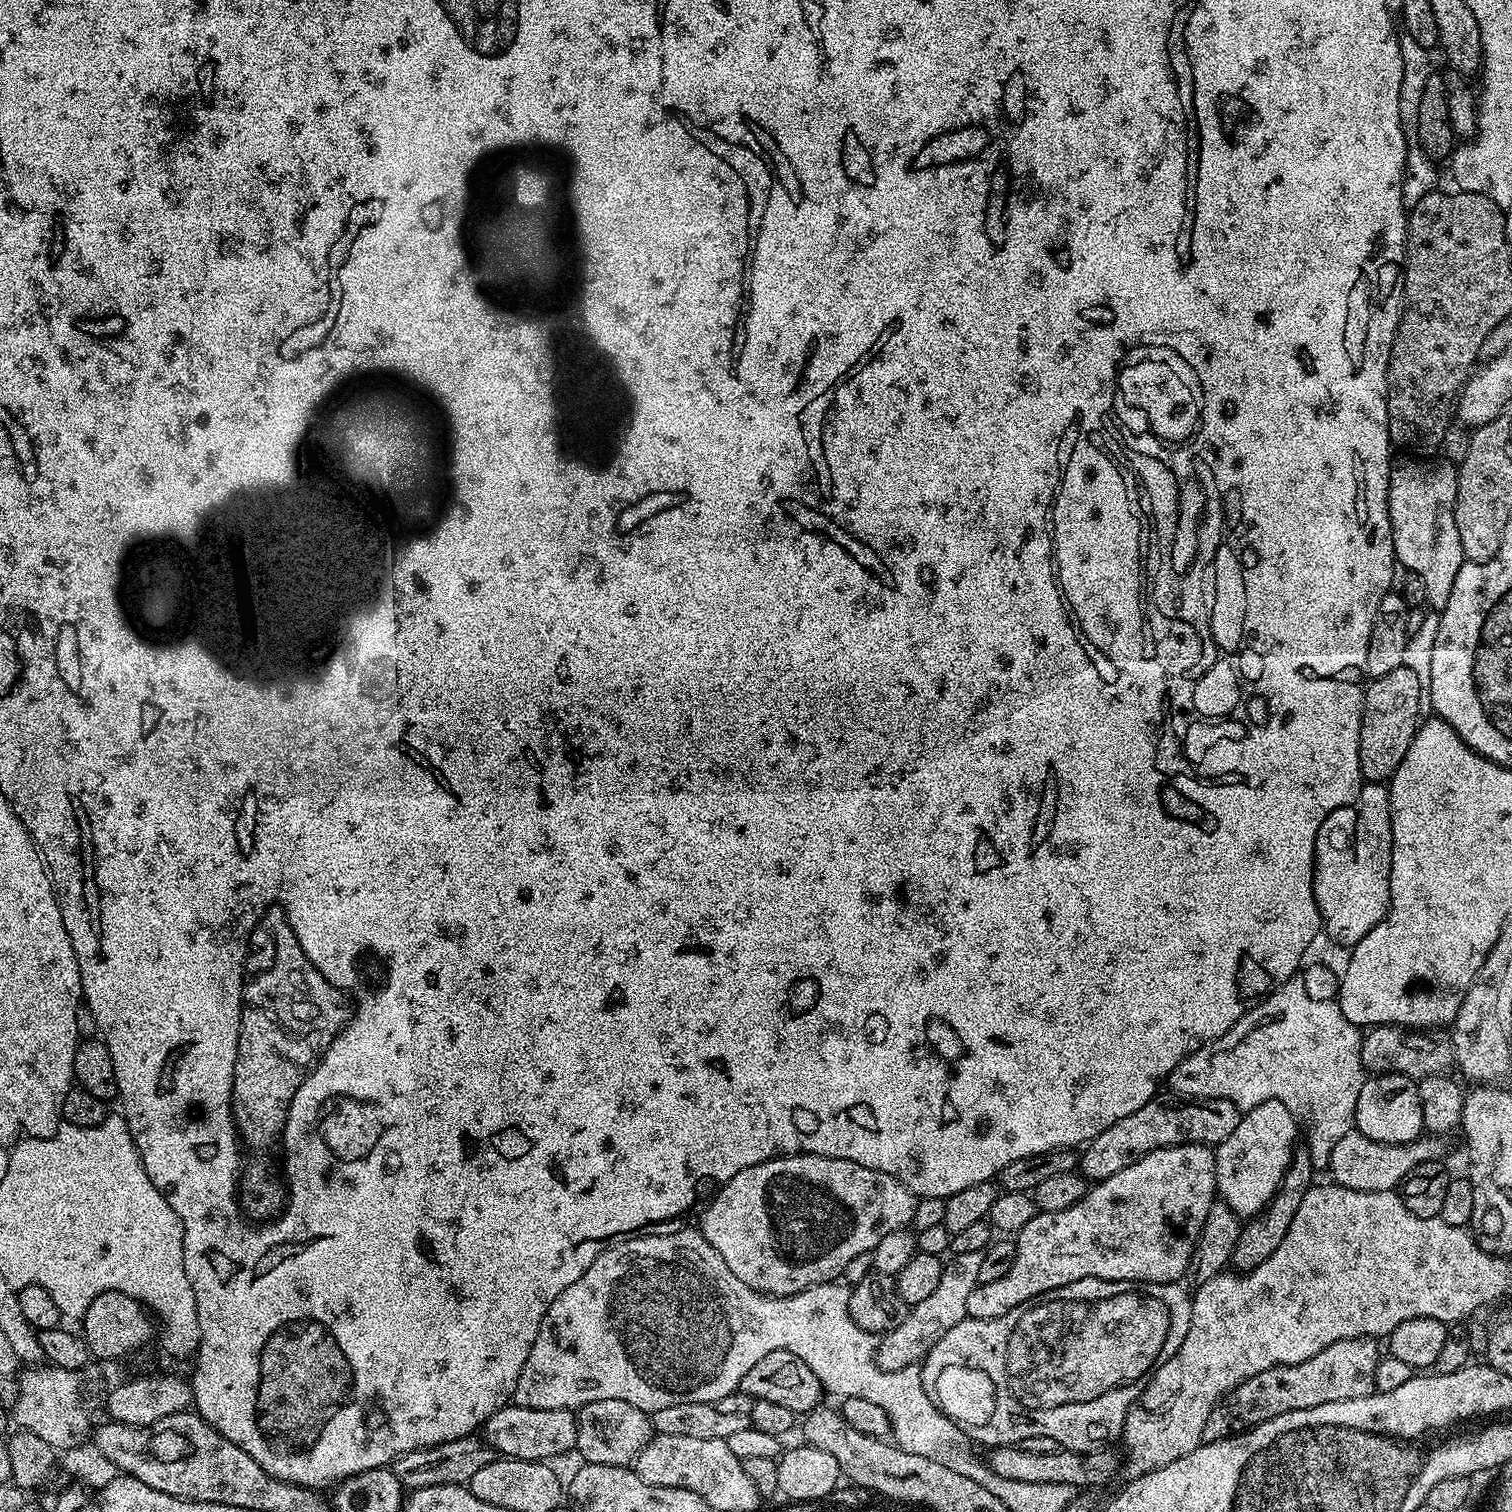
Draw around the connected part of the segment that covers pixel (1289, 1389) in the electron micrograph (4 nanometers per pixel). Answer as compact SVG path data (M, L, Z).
M1367 1336L1339 1340L1318 1350L1314 1358L1306 1358L1301 1364L1280 1364L1246 1378L1210 1414L1204 1431L1204 1443L1229 1440L1231 1436L1239 1436L1262 1422L1294 1410L1373 1395L1377 1391L1376 1371L1382 1359L1381 1345L1379 1348L1376 1344L1379 1343Z

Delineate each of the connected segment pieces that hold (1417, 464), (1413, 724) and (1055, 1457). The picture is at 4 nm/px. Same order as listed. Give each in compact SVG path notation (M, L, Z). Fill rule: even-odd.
M1404 460L1391 469L1388 478L1388 517L1392 523L1392 545L1397 561L1406 562L1414 574L1426 585L1426 604L1429 609L1443 610L1450 602L1450 590L1454 590L1454 578L1466 562L1462 541L1458 538L1458 522L1454 522L1456 505L1457 469L1447 462L1431 464L1428 460Z
M1405 667L1375 677L1365 687L1360 719L1360 774L1365 781L1387 782L1402 766L1402 758L1406 758L1406 750L1410 750L1410 742L1422 720L1420 697L1418 677Z
M999 1445L995 1447L991 1458L988 1458L991 1469L1001 1480L1014 1482L1030 1482L1031 1484L1061 1484L1074 1490L1092 1488L1095 1484L1104 1484L1122 1468L1119 1455L1112 1453L1111 1447L1105 1447L1099 1452L1080 1455L1068 1449L1061 1448L1054 1454L1030 1454L1023 1446Z

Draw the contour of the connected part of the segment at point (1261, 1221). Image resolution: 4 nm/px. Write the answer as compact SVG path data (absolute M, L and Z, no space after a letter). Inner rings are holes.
M1307 1150L1293 1151L1288 1172L1282 1178L1280 1189L1273 1194L1272 1201L1259 1216L1249 1219L1243 1225L1240 1241L1237 1242L1232 1255L1232 1264L1240 1267L1237 1269L1241 1273L1251 1272L1259 1264L1266 1262L1266 1258L1270 1258L1270 1254L1274 1254L1278 1246L1282 1246L1282 1238L1286 1238L1286 1230L1290 1230L1290 1222L1294 1222L1294 1214L1298 1214L1298 1206L1302 1206L1302 1198L1306 1198L1308 1189L1313 1183L1312 1175L1314 1175L1314 1169L1309 1152Z

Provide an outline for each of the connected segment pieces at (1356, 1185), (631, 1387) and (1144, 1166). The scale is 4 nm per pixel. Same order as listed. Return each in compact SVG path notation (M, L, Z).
M1355 1130L1347 1132L1332 1147L1330 1157L1331 1179L1342 1188L1353 1188L1363 1192L1390 1192L1399 1189L1414 1169L1433 1158L1443 1157L1444 1144L1440 1138L1421 1138L1408 1144L1383 1144Z
M695 1227L680 1228L677 1232L664 1232L661 1236L644 1235L648 1234L636 1234L623 1242L616 1242L605 1248L602 1254L598 1254L598 1258L594 1258L594 1262L590 1262L586 1274L582 1274L582 1278L578 1278L578 1282L566 1286L566 1290L562 1290L562 1294L552 1303L538 1330L538 1338L532 1344L530 1358L526 1358L526 1366L522 1366L522 1374L518 1378L514 1393L515 1407L533 1408L534 1410L562 1410L563 1408L579 1410L590 1402L618 1398L622 1402L630 1402L642 1411L651 1414L662 1410L662 1406L674 1406L678 1402L715 1404L718 1398L726 1398L726 1394L739 1389L742 1378L746 1378L746 1374L754 1366L754 1362L766 1358L766 1354L774 1354L774 1350L790 1350L802 1362L806 1362L806 1366L810 1366L810 1370L814 1370L814 1374L824 1386L825 1393L833 1392L836 1396L845 1395L844 1397L854 1394L858 1399L872 1400L873 1404L882 1406L888 1417L894 1418L890 1436L897 1448L911 1450L919 1456L930 1456L933 1460L946 1461L954 1470L958 1470L958 1474L966 1474L966 1478L974 1478L974 1482L983 1483L984 1473L989 1473L989 1465L984 1460L983 1462L976 1461L972 1456L952 1456L956 1449L966 1444L966 1437L960 1431L960 1427L952 1423L950 1417L938 1414L934 1402L929 1400L926 1394L920 1375L889 1374L876 1365L877 1337L873 1333L862 1330L858 1326L858 1322L854 1322L854 1318L850 1318L850 1291L843 1283L815 1284L814 1287L807 1288L805 1292L799 1292L793 1296L763 1296L762 1293L748 1288L746 1282L742 1282L742 1278L735 1276L734 1270L730 1270L730 1266L726 1266L726 1262L722 1262L722 1254L718 1254L718 1250L714 1250L714 1246L710 1246L710 1242L706 1242L704 1235Z
M1179 1144L1178 1146L1170 1146L1169 1148L1163 1148L1162 1150L1154 1150L1150 1154L1146 1154L1138 1162L1134 1162L1130 1166L1126 1166L1126 1170L1118 1170L1118 1174L1114 1174L1110 1178L1105 1180L1093 1183L1088 1189L1088 1193L1079 1200L1074 1206L1070 1206L1066 1210L1061 1212L1042 1212L1037 1211L1037 1214L1034 1218L1030 1218L1030 1222L1026 1222L1026 1226L1022 1226L1022 1230L1018 1233L1015 1233L1014 1241L1016 1243L1016 1257L1013 1260L1013 1265L1010 1266L1008 1273L1002 1275L1002 1278L998 1278L997 1281L990 1282L989 1284L977 1284L974 1294L970 1294L970 1302L968 1303L968 1314L971 1319L974 1320L993 1320L999 1316L1004 1316L1010 1310L1014 1310L1018 1306L1027 1304L1037 1298L1043 1297L1045 1294L1050 1292L1055 1292L1056 1289L1066 1286L1070 1282L1078 1282L1082 1278L1089 1276L1090 1278L1098 1278L1099 1280L1128 1280L1132 1284L1171 1284L1173 1282L1179 1281L1181 1278L1180 1275L1187 1273L1189 1271L1191 1262L1192 1262L1192 1251L1196 1249L1196 1242L1200 1239L1200 1231L1204 1229L1204 1223L1206 1218L1210 1214L1210 1206L1214 1203L1217 1203L1218 1200L1218 1189L1216 1187L1216 1154L1215 1151L1209 1145L1206 1144Z

